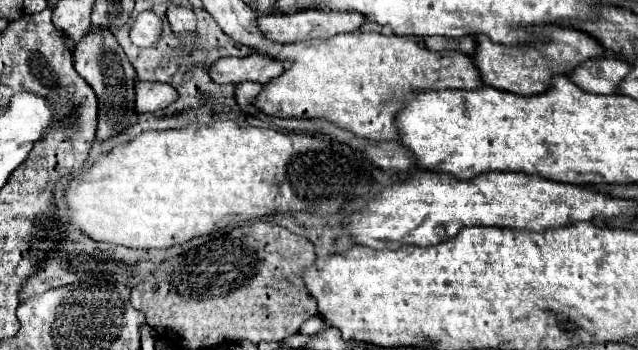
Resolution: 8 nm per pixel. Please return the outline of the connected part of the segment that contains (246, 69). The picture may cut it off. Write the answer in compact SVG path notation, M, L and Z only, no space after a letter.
M259 53L247 57L225 57L209 67L209 75L215 83L231 83L231 85L243 81L255 81L263 85L273 77L279 77L283 71L285 63L273 61L269 57L259 57Z

